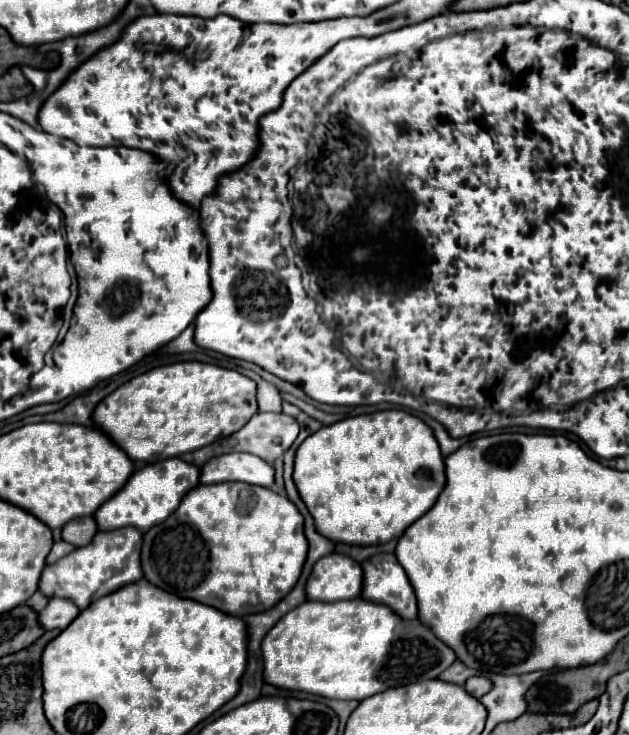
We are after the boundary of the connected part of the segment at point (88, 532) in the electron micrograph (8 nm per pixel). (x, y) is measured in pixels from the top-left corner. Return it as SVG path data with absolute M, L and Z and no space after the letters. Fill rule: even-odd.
M76 518L74 522L68 522L62 528L62 540L72 544L72 546L88 546L98 532L96 520L90 518Z

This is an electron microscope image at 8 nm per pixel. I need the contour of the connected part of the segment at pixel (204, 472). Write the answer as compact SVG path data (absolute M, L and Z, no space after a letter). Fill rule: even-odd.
M240 452L216 456L200 468L202 484L216 484L228 480L240 480L246 484L270 488L274 484L274 468L268 462L262 462L262 458L254 458L254 454Z

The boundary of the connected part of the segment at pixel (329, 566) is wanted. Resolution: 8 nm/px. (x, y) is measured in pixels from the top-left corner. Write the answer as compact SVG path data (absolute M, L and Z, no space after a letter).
M328 554L320 558L306 582L306 600L314 602L338 602L342 598L358 598L362 592L362 568L348 556Z

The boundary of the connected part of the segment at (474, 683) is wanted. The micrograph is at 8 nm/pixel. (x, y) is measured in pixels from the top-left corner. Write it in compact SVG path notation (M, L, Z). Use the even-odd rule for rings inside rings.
M474 676L474 678L468 678L464 688L468 690L468 694L472 694L474 698L482 698L486 692L490 692L492 688L492 682L486 678L486 676Z

